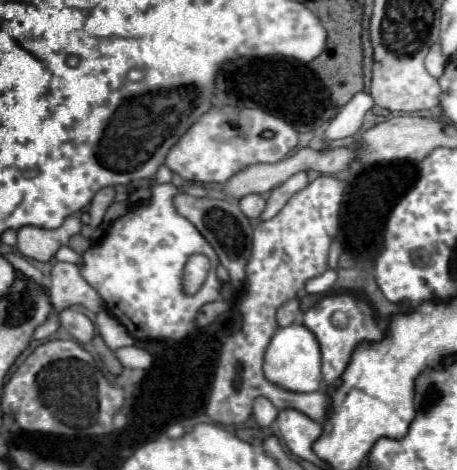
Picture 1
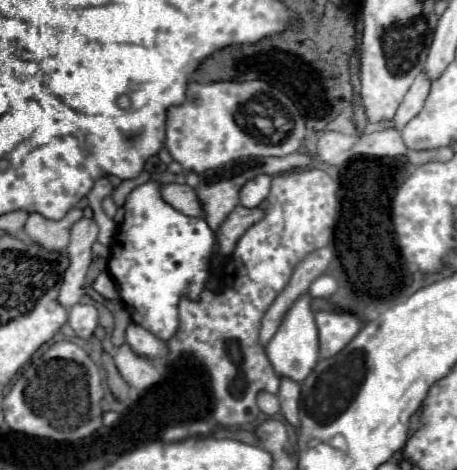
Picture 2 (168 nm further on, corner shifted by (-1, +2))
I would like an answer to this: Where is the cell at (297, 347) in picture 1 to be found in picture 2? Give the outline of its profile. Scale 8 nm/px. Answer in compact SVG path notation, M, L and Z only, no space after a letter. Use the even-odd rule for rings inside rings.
M302 296L284 316L278 332L266 346L266 356L280 378L290 378L302 384L310 370L318 364L318 328L314 322L314 312L310 310L310 296Z

